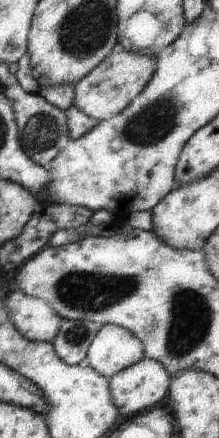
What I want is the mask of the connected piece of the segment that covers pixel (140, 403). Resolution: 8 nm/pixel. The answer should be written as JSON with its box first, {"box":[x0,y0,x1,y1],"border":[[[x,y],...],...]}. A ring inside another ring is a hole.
{"box":[108,357,170,417],"border":[[[145,357],[108,380],[113,403],[125,417],[166,403],[170,381],[159,361]]]}

